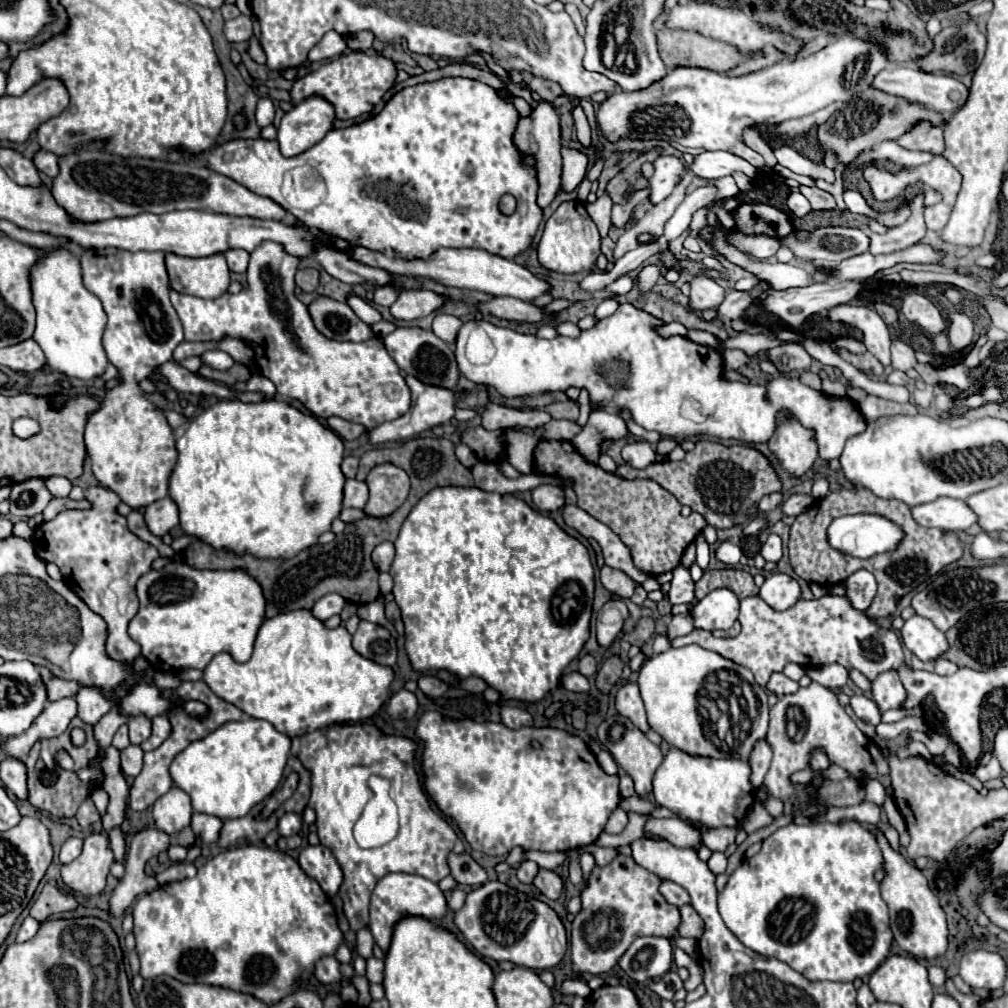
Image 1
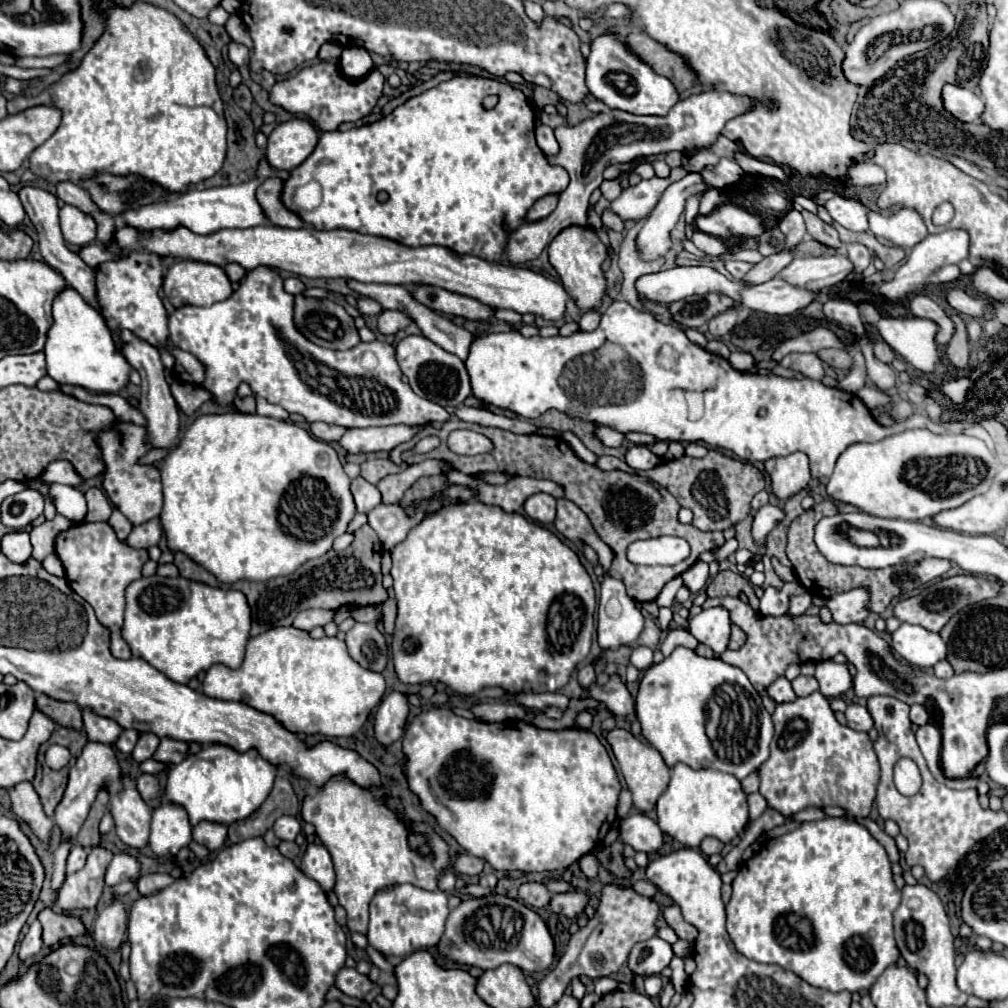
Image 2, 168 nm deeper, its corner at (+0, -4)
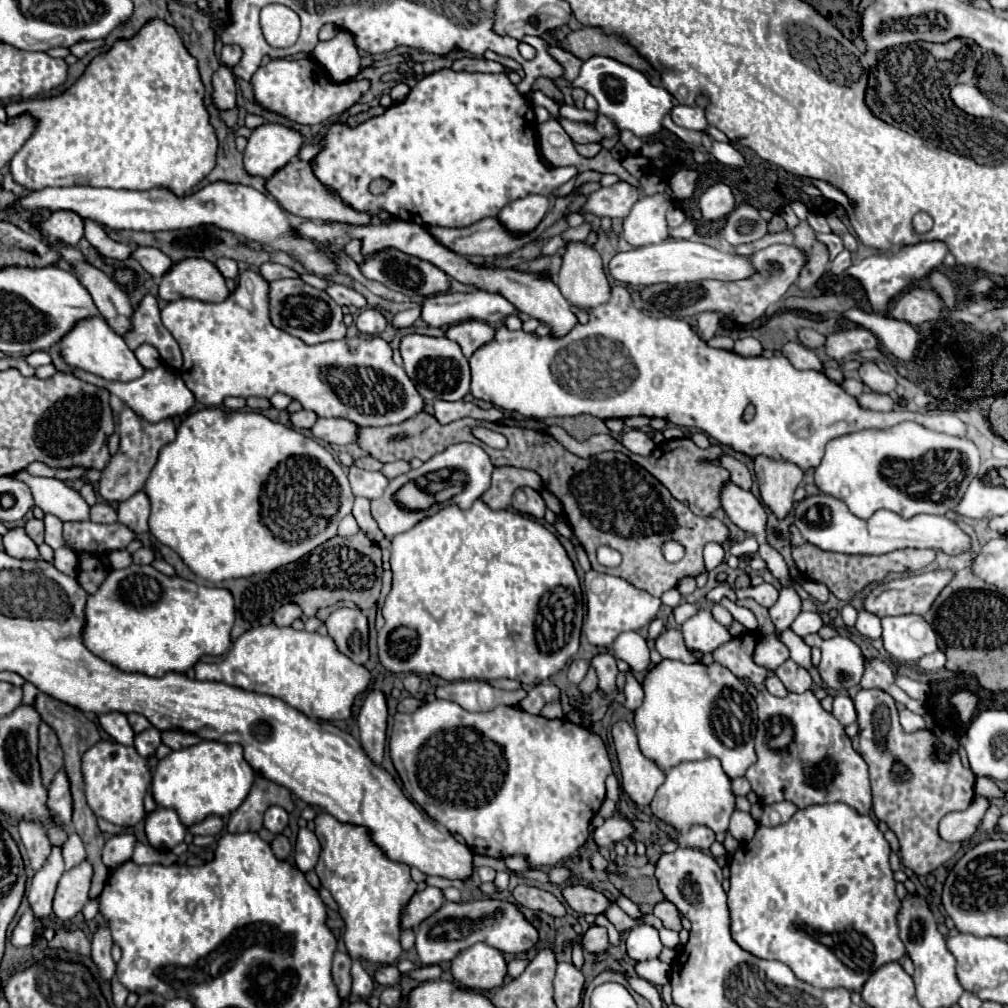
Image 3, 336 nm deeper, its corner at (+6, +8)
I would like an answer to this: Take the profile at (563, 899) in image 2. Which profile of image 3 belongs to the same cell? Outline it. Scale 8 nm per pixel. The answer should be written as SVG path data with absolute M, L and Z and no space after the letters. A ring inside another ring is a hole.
M585 885L565 887L563 889L563 899L577 913L601 915L611 907L611 901L603 893L599 893L599 891L591 889L591 887L585 887Z

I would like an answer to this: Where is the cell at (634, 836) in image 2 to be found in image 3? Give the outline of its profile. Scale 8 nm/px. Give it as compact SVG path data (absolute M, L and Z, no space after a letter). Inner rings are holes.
M615 815L615 817L607 819L601 827L597 827L593 831L591 839L593 839L593 843L597 847L611 847L617 841L629 839L631 833L633 833L633 827L629 825L629 821L623 819L623 817L619 817L619 815Z

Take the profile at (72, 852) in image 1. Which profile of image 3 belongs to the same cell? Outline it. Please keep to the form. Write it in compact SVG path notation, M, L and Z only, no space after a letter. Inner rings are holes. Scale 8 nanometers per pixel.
M75 831L69 833L69 839L63 845L63 861L65 861L65 869L71 869L81 861L85 861L85 847L81 837Z

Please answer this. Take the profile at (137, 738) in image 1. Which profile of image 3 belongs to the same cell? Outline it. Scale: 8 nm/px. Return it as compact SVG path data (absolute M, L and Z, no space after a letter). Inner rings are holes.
M151 727L151 729L143 731L143 733L139 733L135 737L133 745L135 745L135 749L139 751L141 757L153 757L155 749L161 745L161 731L155 729L155 727Z

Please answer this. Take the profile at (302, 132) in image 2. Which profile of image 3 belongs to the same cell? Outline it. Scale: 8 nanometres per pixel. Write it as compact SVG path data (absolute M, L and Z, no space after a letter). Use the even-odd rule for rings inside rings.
M265 123L247 139L243 167L251 177L271 179L275 171L283 169L283 165L297 157L301 145L303 137L297 131L287 129L285 125Z

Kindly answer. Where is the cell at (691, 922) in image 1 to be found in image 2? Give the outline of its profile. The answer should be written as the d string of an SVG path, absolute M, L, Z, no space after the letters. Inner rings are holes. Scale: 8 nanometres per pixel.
M677 905L665 907L663 909L663 917L669 923L669 927L677 933L679 939L687 939L687 941L695 941L697 939L697 929L683 919L681 909L677 909Z

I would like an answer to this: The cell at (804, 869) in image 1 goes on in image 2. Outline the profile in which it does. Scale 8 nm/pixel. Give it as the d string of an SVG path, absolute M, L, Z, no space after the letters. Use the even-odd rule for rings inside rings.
M829 817L823 821L809 821L803 823L799 829L779 835L775 839L769 839L755 857L751 857L749 861L745 861L739 867L737 877L733 879L733 895L731 901L727 903L725 911L727 911L727 933L735 945L735 949L745 955L747 959L759 961L759 963L773 963L779 967L785 967L793 973L797 973L803 981L807 981L813 987L821 987L821 989L829 989L829 991L863 991L869 989L875 979L899 959L899 949L895 945L893 939L893 911L897 909L901 901L901 893L893 883L893 873L891 873L891 863L889 857L883 849L883 845L859 823L851 823L845 821L841 817Z

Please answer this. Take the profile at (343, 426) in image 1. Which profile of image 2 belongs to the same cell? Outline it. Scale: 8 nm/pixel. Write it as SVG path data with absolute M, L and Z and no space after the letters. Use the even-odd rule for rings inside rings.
M311 423L311 433L321 441L339 441L347 429L341 425L329 425L329 423Z

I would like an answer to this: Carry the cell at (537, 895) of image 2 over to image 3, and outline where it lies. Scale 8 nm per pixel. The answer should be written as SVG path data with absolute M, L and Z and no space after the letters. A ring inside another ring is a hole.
M517 885L513 891L513 897L519 905L529 907L533 911L545 911L551 917L563 917L567 913L565 905L551 893L541 891L537 887L527 887L527 885Z

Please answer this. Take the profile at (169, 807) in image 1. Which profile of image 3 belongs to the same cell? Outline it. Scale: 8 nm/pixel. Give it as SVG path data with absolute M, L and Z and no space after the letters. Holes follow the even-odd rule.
M155 809L145 819L145 833L151 847L159 851L169 851L179 845L185 837L185 825L179 821L173 809Z

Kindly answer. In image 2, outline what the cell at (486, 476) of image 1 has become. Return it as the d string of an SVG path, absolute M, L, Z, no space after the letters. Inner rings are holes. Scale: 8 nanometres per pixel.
M455 469L445 473L445 477L451 483L465 483L465 485L477 485L477 501L487 503L487 505L497 505L507 513L519 511L527 497L535 493L549 493L555 499L563 499L565 491L561 485L553 481L543 481L543 479L533 479L533 477L511 477L505 485L489 485L481 481L481 477L457 473Z

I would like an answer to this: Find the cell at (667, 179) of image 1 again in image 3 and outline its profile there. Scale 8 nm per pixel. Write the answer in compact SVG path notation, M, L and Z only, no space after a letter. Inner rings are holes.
M615 183L611 187L601 187L595 193L591 193L585 201L585 205L577 211L581 215L595 215L595 217L627 217L633 203L639 199L639 193L629 183Z

